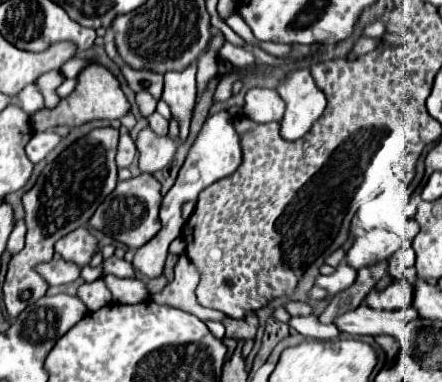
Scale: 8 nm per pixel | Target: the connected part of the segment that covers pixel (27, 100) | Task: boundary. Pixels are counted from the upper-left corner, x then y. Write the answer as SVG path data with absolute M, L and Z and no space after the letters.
M32 84L32 86L26 86L26 88L20 92L20 96L16 98L16 104L22 106L22 108L32 116L32 114L36 114L38 110L44 108L44 96L42 96L42 92L38 90L38 86Z

